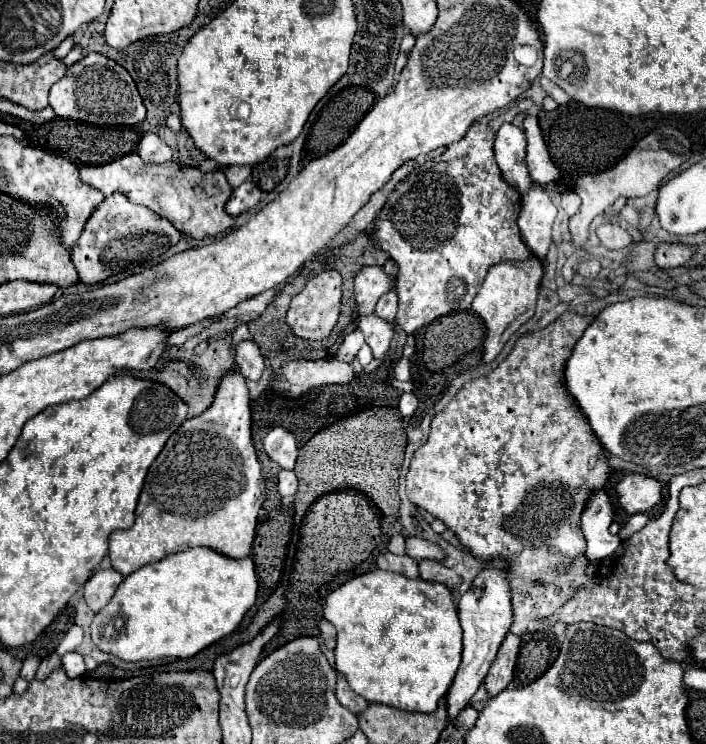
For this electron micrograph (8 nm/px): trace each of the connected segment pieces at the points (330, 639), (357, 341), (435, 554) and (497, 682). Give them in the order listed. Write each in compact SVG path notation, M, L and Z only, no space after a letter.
M325 620L319 622L319 632L321 632L321 642L325 648L333 650L335 648L335 628L331 624L327 624Z
M355 328L347 338L345 338L345 342L341 344L341 348L339 348L339 354L335 356L335 358L339 358L339 360L355 360L355 352L359 352L359 348L361 348L361 344L363 344L363 332L359 330L359 328Z
M413 536L407 538L405 554L411 556L413 560L417 560L417 562L419 560L437 560L437 562L445 560L445 552L437 544L427 542L423 538L413 538Z
M509 634L503 642L503 646L497 652L497 658L491 664L491 670L485 678L485 688L489 692L489 696L497 696L501 690L505 690L511 680L513 680L513 672L515 672L515 662L517 662L517 654L519 654L519 636Z

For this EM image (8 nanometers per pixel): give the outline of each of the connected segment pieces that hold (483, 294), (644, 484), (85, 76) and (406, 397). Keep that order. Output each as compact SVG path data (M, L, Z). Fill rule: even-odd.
M529 258L525 262L501 262L489 268L487 278L475 296L471 308L477 312L485 326L487 326L487 336L485 336L485 352L483 352L483 362L493 362L497 354L503 350L507 340L535 314L537 306L537 296L539 296L539 286L543 278L543 266L537 258Z
M626 475L616 486L619 504L627 514L639 514L653 508L661 500L661 484L647 476Z
M89 54L67 68L65 76L49 92L49 106L59 118L95 126L137 126L145 120L145 106L133 78L123 66L101 54Z
M401 394L397 410L401 412L401 416L413 416L417 410L417 396L415 394Z

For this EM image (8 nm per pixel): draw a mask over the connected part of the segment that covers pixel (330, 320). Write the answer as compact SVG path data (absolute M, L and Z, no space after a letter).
M328 270L317 274L307 282L301 294L297 294L291 300L289 312L287 312L287 326L293 330L295 336L305 340L323 340L331 334L333 326L337 324L337 318L341 314L341 296L343 292L342 276L336 270Z

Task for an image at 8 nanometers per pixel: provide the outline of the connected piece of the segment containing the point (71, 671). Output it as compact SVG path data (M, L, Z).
M65 654L61 658L61 662L63 662L63 668L67 670L67 674L71 678L77 678L77 676L83 676L85 674L85 660L79 654Z

